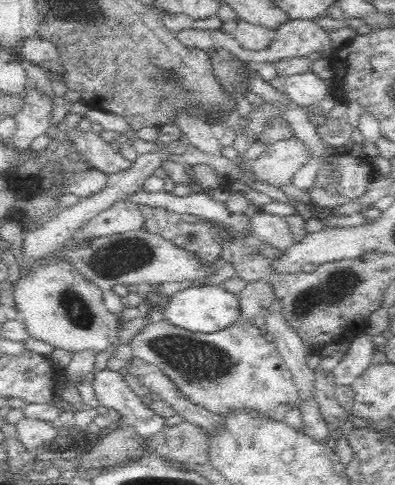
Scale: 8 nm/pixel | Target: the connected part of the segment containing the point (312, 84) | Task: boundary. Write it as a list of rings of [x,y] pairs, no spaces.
[[[310,70],[284,78],[282,92],[288,95],[296,106],[316,110],[316,104],[328,94],[327,83],[329,81]]]

